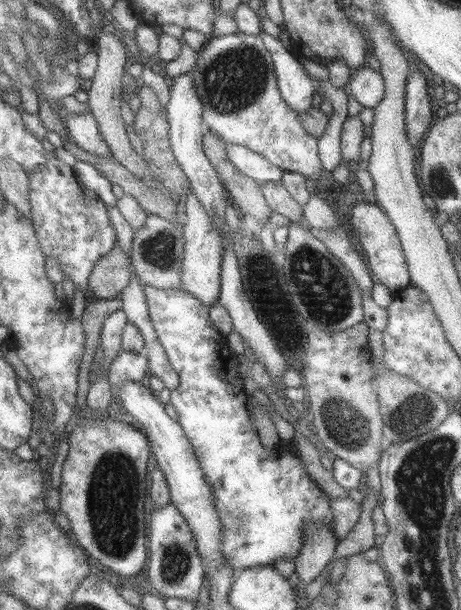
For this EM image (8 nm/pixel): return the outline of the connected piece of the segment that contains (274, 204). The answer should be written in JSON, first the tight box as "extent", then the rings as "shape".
{"extent":[260,181,302,224],"shape":[[[267,181],[260,188],[265,203],[272,213],[279,213],[283,217],[289,219],[291,224],[299,224],[302,222],[302,208],[295,202],[295,199],[285,190],[282,182]]]}

